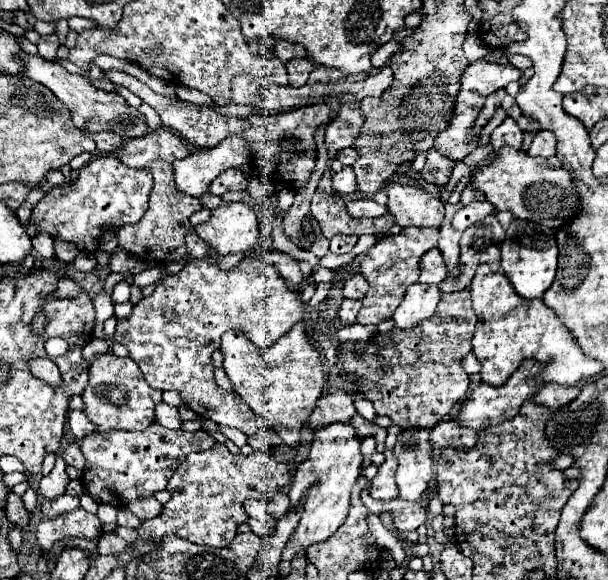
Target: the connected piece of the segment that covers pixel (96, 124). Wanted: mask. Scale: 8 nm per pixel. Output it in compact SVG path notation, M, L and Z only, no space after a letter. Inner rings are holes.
M20 53L18 57L24 59L24 63L26 63L22 73L26 77L30 77L32 81L48 87L70 109L72 119L78 129L82 129L86 133L88 131L112 131L112 133L118 133L122 139L132 139L132 137L140 137L140 135L148 133L146 117L136 107L130 107L118 93L100 91L100 89L92 87L82 75L72 75L58 63L40 59L40 55Z

